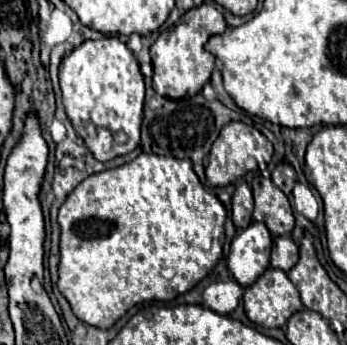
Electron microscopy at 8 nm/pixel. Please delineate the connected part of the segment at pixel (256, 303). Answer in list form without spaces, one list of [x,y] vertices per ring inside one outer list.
[[[266,268],[264,274],[244,288],[244,310],[250,322],[264,328],[284,328],[286,320],[300,312],[302,300],[284,270]]]

